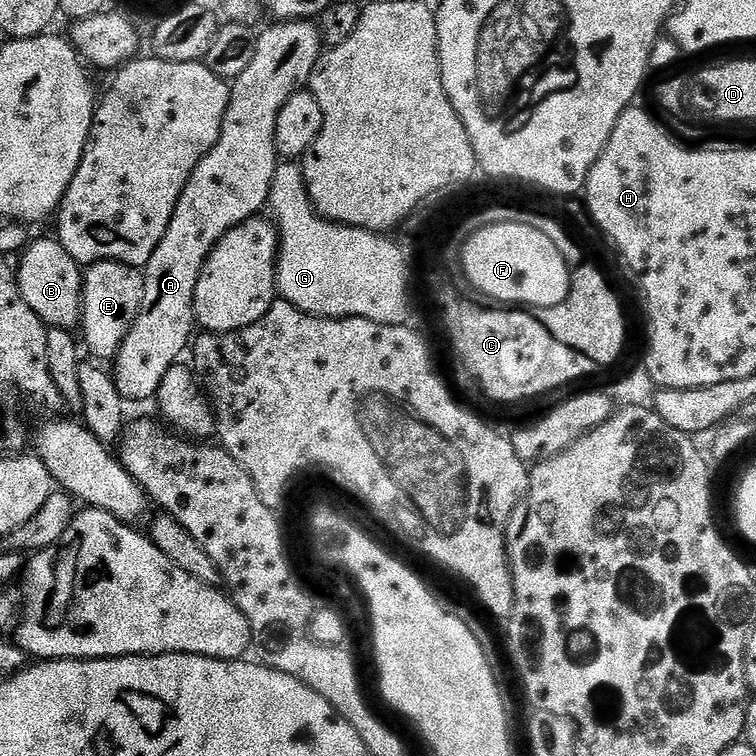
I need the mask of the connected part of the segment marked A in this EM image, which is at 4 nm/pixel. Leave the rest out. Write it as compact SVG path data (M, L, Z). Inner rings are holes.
M307 20L272 22L265 32L261 31L257 35L254 59L232 84L230 106L226 106L226 118L222 122L222 134L218 142L214 142L210 154L206 154L206 158L202 158L202 162L194 166L194 174L190 174L190 182L186 182L186 190L182 190L178 206L174 206L174 218L170 218L166 235L162 237L162 242L158 242L158 250L154 250L150 262L143 269L142 306L114 361L118 394L122 394L125 401L151 401L162 386L162 378L166 378L166 370L176 365L183 357L180 356L183 352L185 355L189 351L194 340L192 328L197 327L194 294L198 290L198 278L208 261L208 255L226 233L234 230L234 226L259 217L265 211L278 163L274 146L274 122L278 122L278 110L282 110L288 99L307 85L321 55L320 29Z

